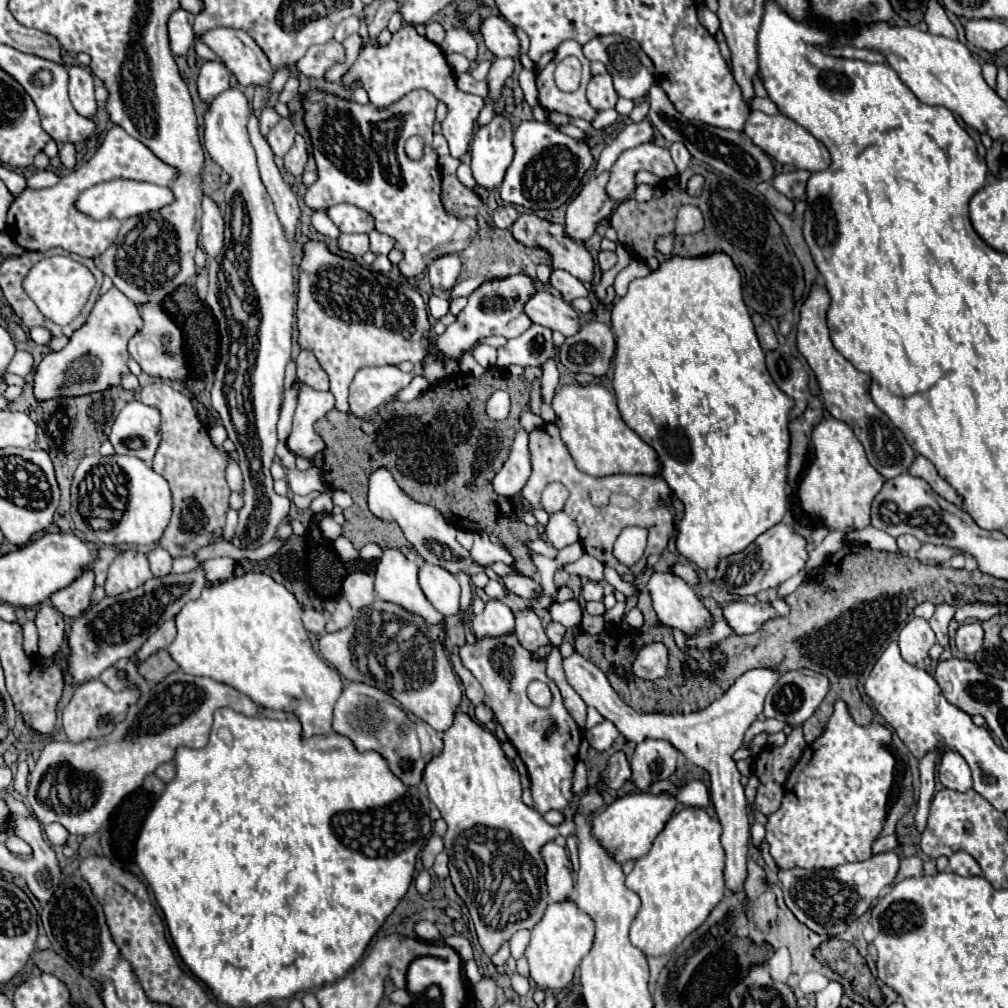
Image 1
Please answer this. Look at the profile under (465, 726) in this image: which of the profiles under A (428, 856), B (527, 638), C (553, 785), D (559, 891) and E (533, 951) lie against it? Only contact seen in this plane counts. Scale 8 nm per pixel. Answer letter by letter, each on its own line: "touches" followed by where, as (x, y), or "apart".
A: touches (443, 843)
B: apart
C: touches (537, 810)
D: touches (545, 869)
E: touches (541, 918)

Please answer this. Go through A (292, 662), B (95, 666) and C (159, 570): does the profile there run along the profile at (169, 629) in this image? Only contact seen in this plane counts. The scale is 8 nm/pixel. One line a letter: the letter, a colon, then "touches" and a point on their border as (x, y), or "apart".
A: touches (176, 632)
B: touches (151, 634)
C: apart

